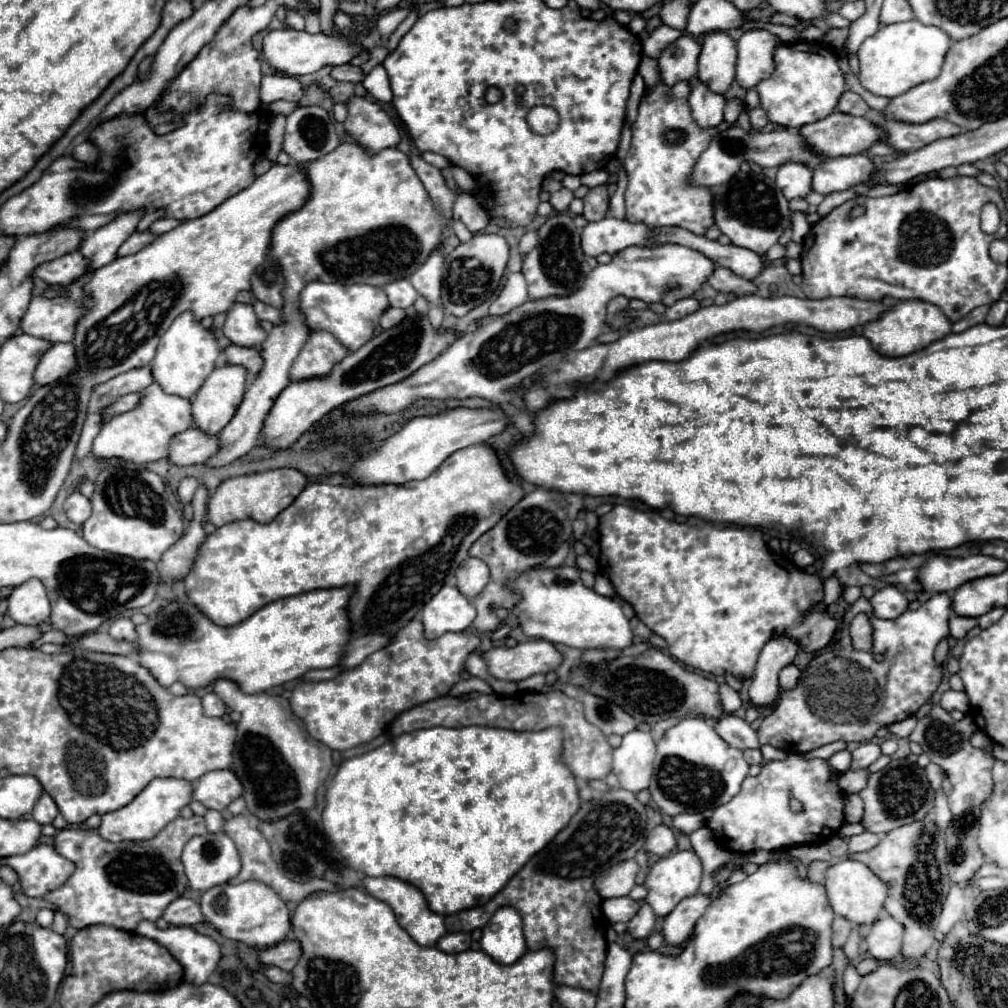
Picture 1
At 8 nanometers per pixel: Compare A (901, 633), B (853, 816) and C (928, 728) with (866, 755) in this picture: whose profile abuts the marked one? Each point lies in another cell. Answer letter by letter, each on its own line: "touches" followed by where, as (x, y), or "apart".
A: touches (867, 741)
B: apart
C: apart

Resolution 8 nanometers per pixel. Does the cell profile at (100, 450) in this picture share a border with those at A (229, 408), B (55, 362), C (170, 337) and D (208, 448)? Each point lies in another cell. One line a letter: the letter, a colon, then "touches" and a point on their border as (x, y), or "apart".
A: touches (191, 413)
B: apart
C: touches (169, 393)
D: touches (175, 435)

